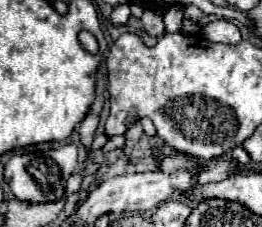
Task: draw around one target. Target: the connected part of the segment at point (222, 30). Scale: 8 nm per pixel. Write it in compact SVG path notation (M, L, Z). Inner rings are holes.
M215 20L203 28L203 34L211 42L225 42L225 44L237 44L241 42L239 28L229 20Z

